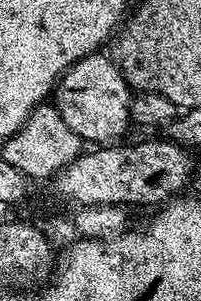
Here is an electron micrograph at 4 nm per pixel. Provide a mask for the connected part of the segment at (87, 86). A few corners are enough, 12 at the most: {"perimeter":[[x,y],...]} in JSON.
{"perimeter":[[106,52],[73,63],[55,110],[106,147],[132,124],[132,90]]}

